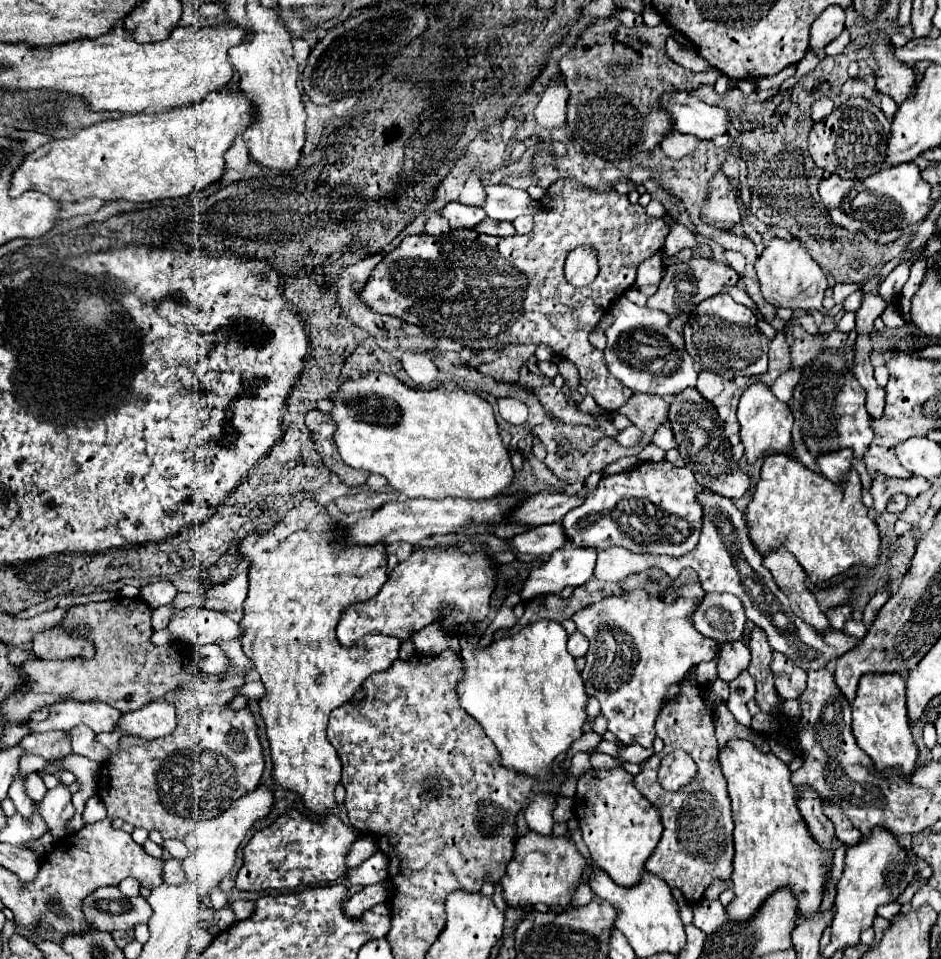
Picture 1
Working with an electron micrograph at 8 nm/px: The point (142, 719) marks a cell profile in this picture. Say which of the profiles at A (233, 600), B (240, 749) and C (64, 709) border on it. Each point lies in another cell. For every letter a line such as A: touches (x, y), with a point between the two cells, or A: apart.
A: apart
B: touches (159, 736)
C: touches (118, 721)

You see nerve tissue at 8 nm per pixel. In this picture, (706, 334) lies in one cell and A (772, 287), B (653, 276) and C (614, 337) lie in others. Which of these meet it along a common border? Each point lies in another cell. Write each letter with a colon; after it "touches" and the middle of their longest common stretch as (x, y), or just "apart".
A: apart
B: apart
C: touches (688, 351)

